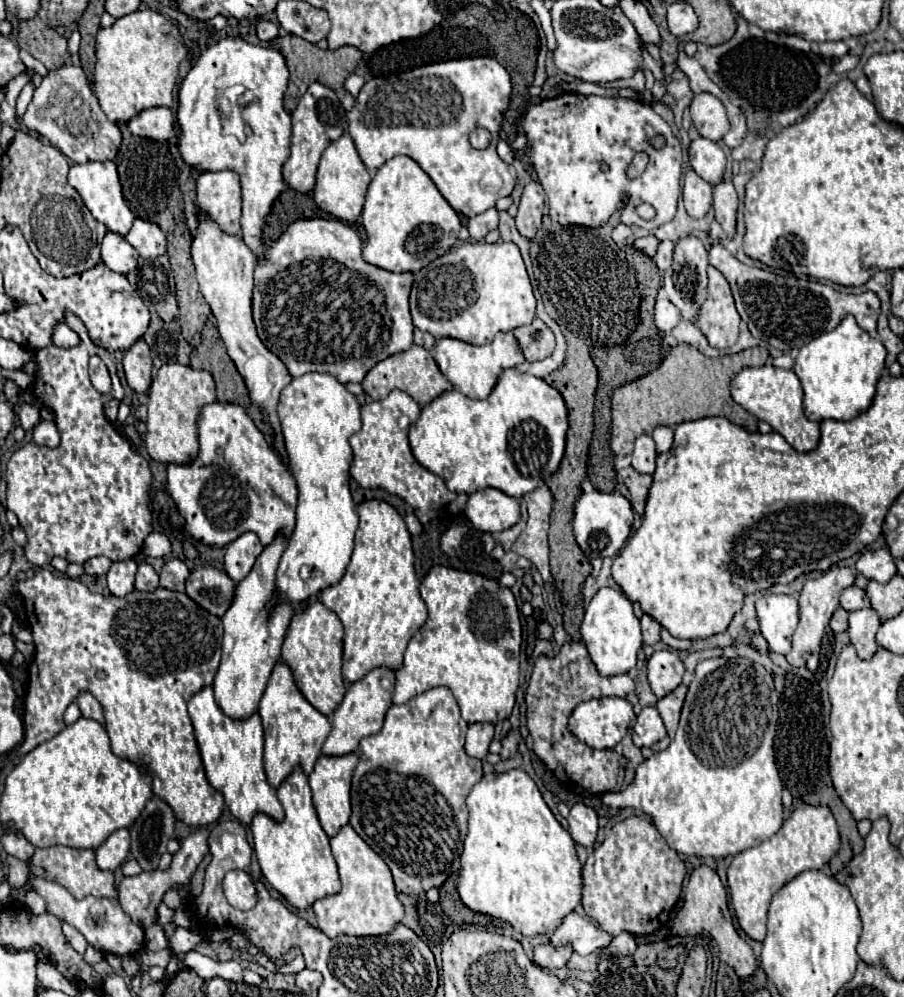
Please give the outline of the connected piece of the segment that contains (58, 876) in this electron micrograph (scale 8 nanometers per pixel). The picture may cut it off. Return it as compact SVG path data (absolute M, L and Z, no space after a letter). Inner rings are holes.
M63 845L47 847L47 849L35 849L35 855L31 857L29 867L31 867L31 873L35 873L37 877L53 879L59 885L63 885L75 899L83 899L87 895L109 897L109 899L117 897L113 873L97 867L93 849L73 849L73 847L63 847Z

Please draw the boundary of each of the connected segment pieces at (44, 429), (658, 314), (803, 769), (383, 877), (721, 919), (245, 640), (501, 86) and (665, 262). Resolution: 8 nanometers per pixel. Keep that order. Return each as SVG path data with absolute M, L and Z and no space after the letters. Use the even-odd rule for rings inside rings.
M39 423L33 427L33 443L39 447L57 447L59 445L59 431L53 423Z
M659 297L655 303L655 325L659 331L669 333L681 321L679 309L665 297Z
M785 673L783 675L783 691L779 697L779 725L775 737L775 753L777 753L777 769L781 775L783 785L795 797L795 789L799 797L809 805L823 805L829 807L841 835L841 851L835 859L831 859L829 869L831 873L839 873L859 851L863 851L863 837L857 831L857 821L851 817L849 809L837 797L829 771L829 741L827 741L827 727L829 727L829 697L823 687L823 681L815 677L803 677L799 673Z
M343 825L337 835L331 839L333 857L339 867L341 891L335 895L327 895L311 905L317 927L327 937L337 935L385 935L393 931L395 923L399 923L405 915L403 905L397 897L391 871L387 863L355 833L351 825Z
M705 863L695 867L691 877L689 877L689 883L687 883L687 889L685 889L685 905L675 917L673 933L681 935L681 937L709 933L709 937L717 943L719 959L725 961L727 965L731 965L735 969L735 973L739 977L743 977L743 979L751 977L753 971L757 969L753 949L747 945L745 939L739 937L739 933L733 927L733 921L731 921L731 915L729 915L729 907L727 907L727 891L725 891L719 875L711 867L707 867Z
M279 533L275 541L263 549L251 573L243 581L237 583L235 599L231 607L227 609L227 613L221 617L223 627L225 627L223 659L213 681L213 691L215 691L215 701L219 703L219 707L233 719L241 719L257 711L267 679L277 659L281 657L285 633L291 623L291 615L295 611L291 603L279 603L279 605L273 605L271 609L267 607L277 591L275 571L285 547L287 547L287 537Z
M495 57L437 61L415 67L415 71L401 71L399 75L375 77L367 81L355 99L353 109L347 115L349 133L355 141L361 161L369 171L379 169L395 155L409 155L431 177L431 181L437 185L441 195L455 211L463 213L465 217L475 217L493 207L497 199L511 195L517 181L515 167L499 159L495 149L499 141L503 113L509 107L509 97L511 77ZM475 127L483 127L493 135L491 145L485 151L477 151L469 145L469 133Z
M661 241L659 243L659 249L657 249L657 255L653 257L653 261L657 263L659 271L665 273L667 267L671 267L671 259L673 259L673 247L675 243L673 241Z

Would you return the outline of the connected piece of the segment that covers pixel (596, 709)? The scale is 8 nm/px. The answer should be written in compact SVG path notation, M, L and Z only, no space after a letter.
M601 697L581 703L569 717L569 729L593 749L611 749L627 733L633 705L623 697Z

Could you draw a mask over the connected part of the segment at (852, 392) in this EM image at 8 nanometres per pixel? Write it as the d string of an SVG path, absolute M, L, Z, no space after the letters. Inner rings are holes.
M847 315L833 331L823 333L811 343L799 349L795 359L795 375L799 377L805 397L803 407L809 421L849 421L859 413L867 411L873 397L875 385L883 375L885 367L885 347L881 341L873 339L863 331L853 315Z

